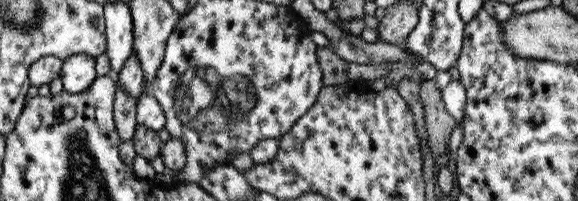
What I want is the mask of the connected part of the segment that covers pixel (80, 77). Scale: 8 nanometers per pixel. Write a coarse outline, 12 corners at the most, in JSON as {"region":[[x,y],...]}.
{"region":[[95,58],[64,59],[59,78],[65,92],[86,91],[97,78]]}

